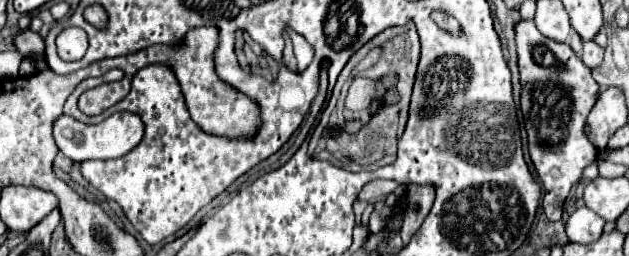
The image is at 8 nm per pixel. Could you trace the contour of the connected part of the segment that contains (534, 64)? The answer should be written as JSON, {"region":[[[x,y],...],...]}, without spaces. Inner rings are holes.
{"region":[[[521,19],[515,25],[515,41],[517,41],[517,57],[519,57],[519,79],[521,79],[521,113],[525,117],[525,129],[527,129],[527,141],[529,141],[529,157],[533,161],[533,167],[543,183],[544,195],[542,208],[549,221],[561,220],[563,215],[563,203],[573,187],[581,179],[581,173],[587,165],[597,161],[597,147],[587,139],[585,135],[585,119],[591,111],[591,107],[597,101],[599,85],[591,77],[591,69],[583,65],[583,61],[575,55],[575,51],[567,43],[559,43],[553,39],[547,39],[539,33],[533,21]]]}

